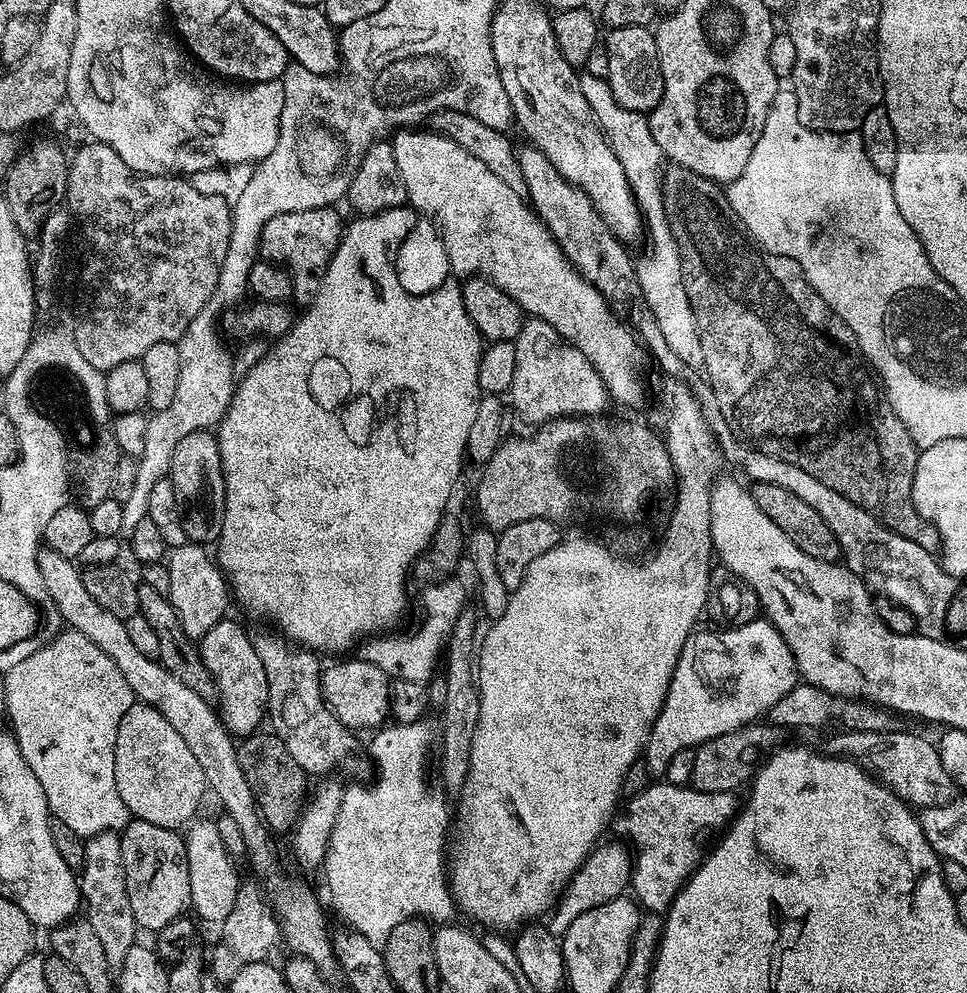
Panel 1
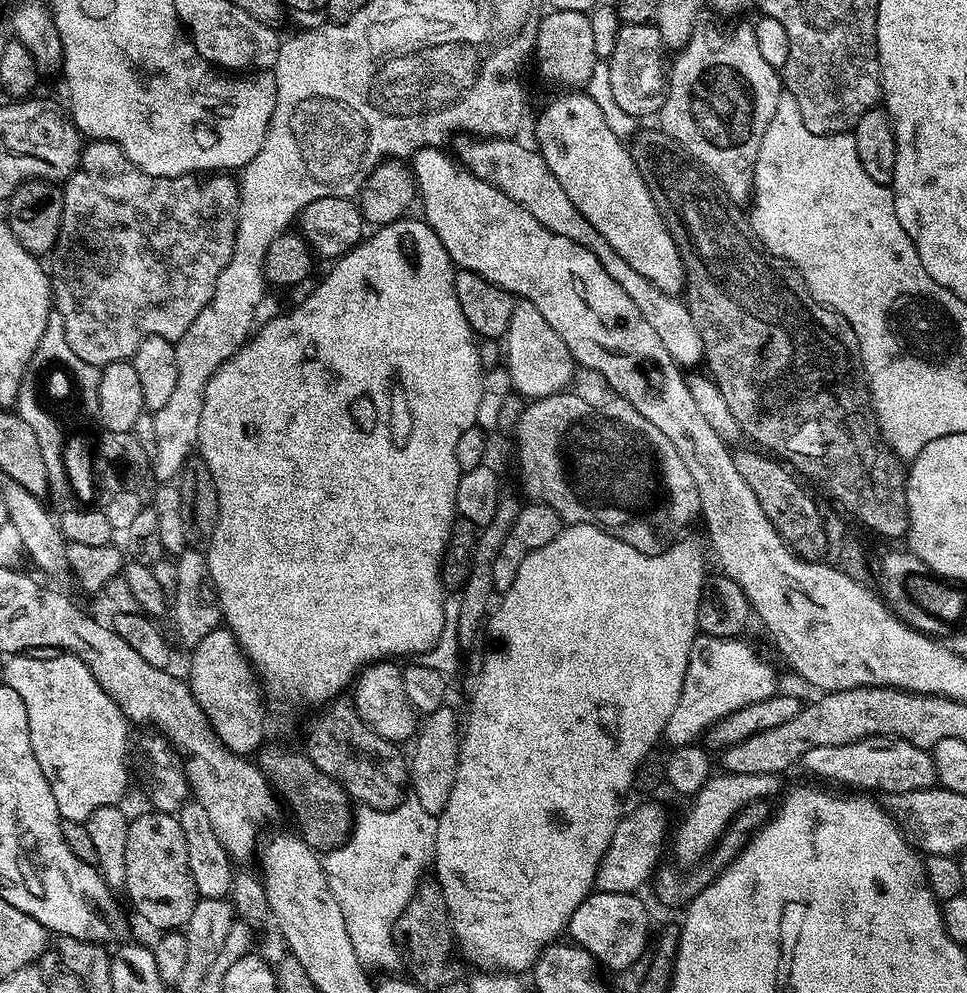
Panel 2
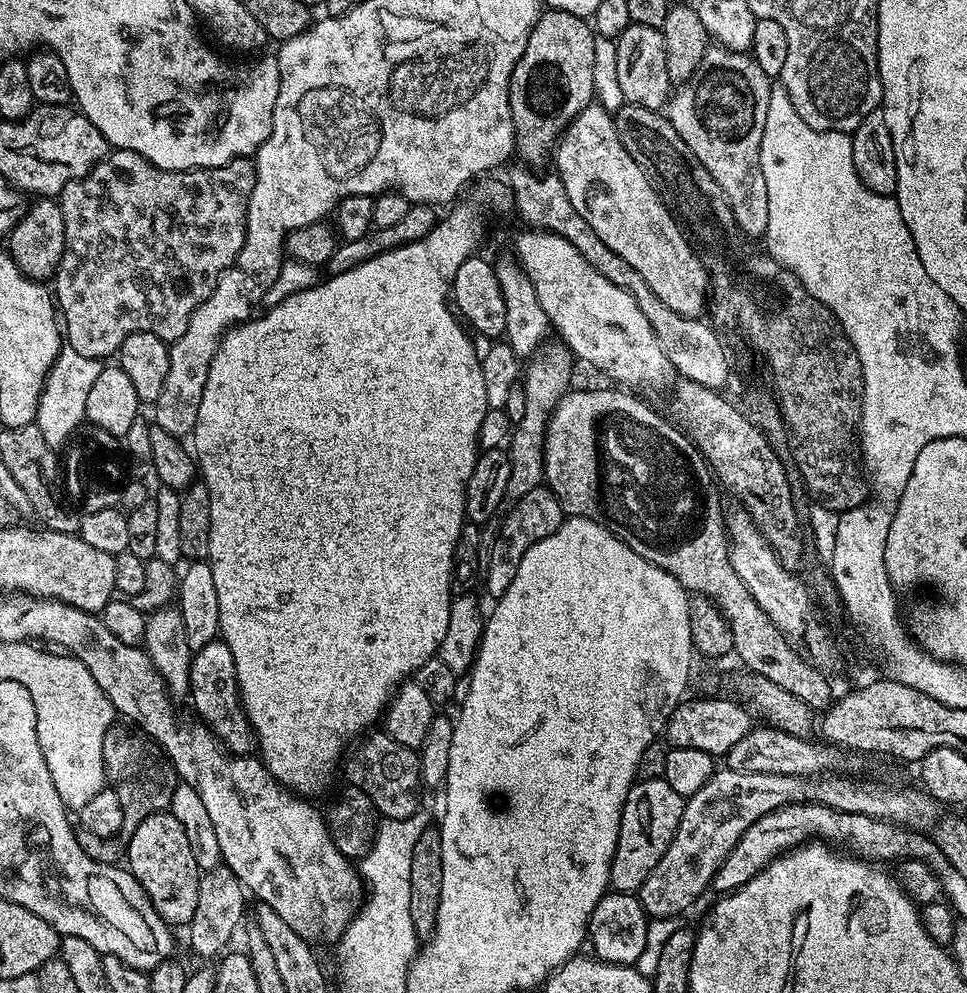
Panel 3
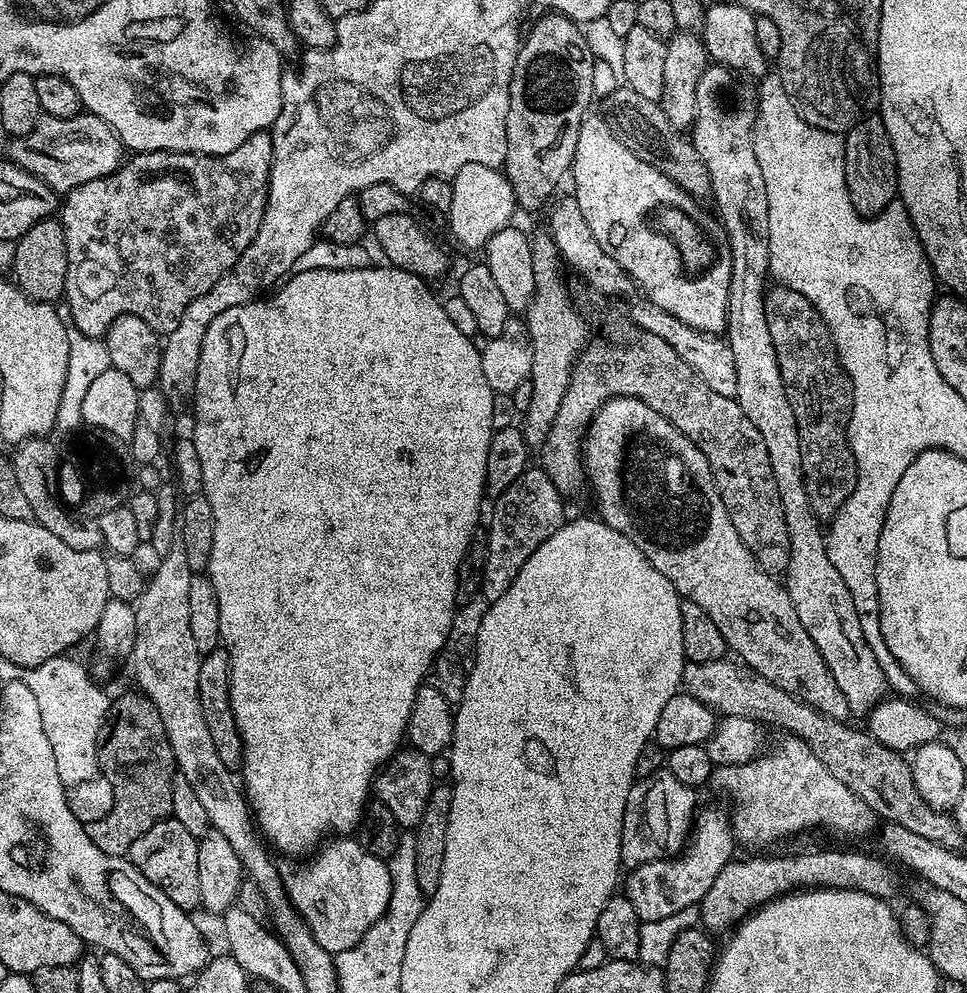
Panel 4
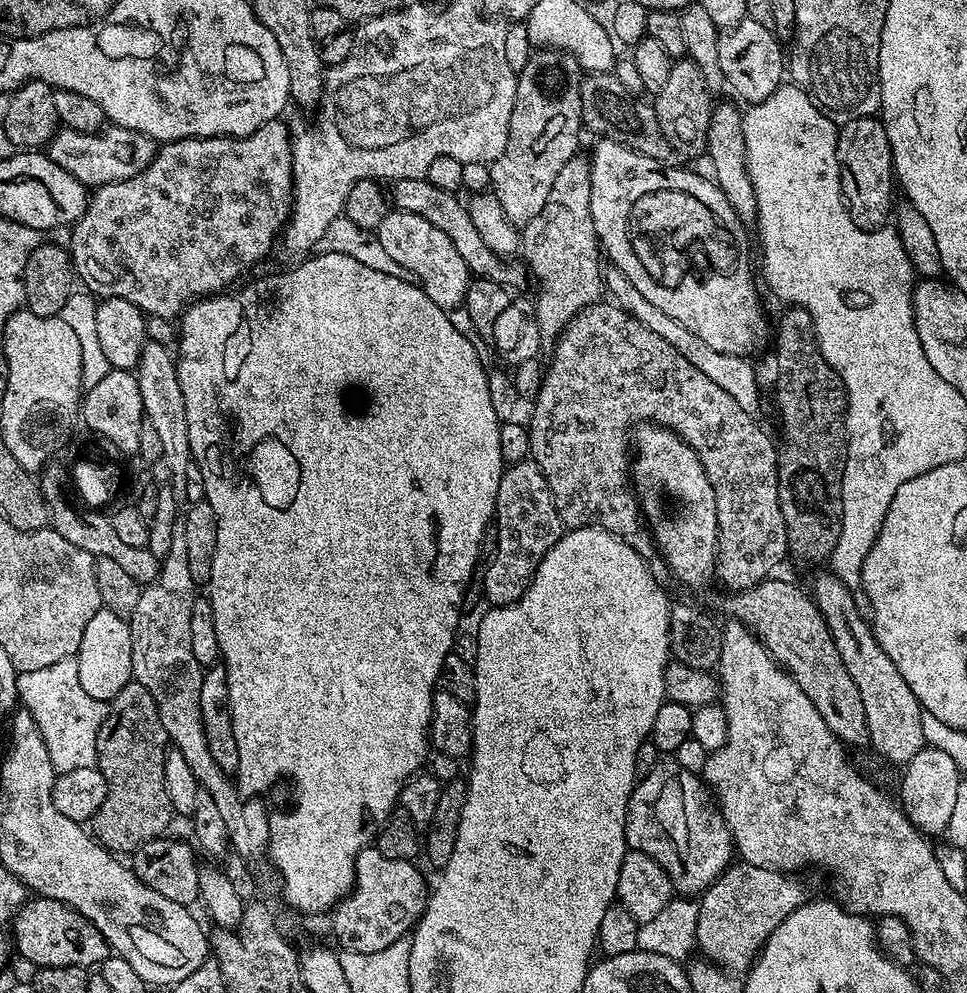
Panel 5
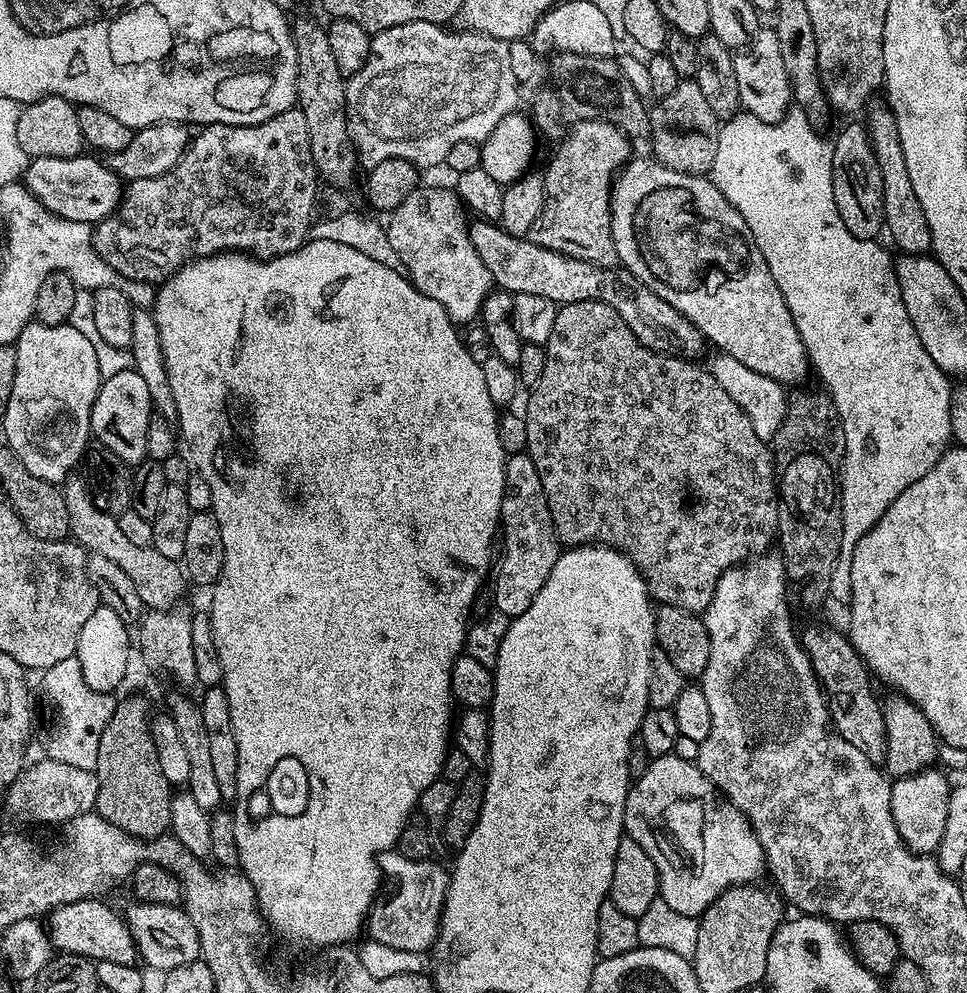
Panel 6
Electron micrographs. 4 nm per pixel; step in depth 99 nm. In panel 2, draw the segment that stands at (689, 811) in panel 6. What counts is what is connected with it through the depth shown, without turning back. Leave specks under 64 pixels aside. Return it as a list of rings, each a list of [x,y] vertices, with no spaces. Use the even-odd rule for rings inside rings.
[[[640,804],[636,812],[621,815],[614,838],[610,838],[610,846],[606,846],[606,854],[596,871],[595,891],[635,893],[647,880],[649,883],[667,832],[668,816],[660,804]]]

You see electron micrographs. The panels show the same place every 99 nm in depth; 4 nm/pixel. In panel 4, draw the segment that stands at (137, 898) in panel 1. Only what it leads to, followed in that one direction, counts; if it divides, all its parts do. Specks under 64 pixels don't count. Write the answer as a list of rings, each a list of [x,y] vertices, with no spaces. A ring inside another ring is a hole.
[[[171,818],[154,822],[154,826],[150,826],[150,830],[146,830],[138,842],[134,842],[130,859],[149,882],[158,886],[158,890],[162,890],[162,894],[174,902],[174,906],[187,913],[191,913],[192,908],[201,907],[198,894],[198,838],[190,834],[182,822]]]

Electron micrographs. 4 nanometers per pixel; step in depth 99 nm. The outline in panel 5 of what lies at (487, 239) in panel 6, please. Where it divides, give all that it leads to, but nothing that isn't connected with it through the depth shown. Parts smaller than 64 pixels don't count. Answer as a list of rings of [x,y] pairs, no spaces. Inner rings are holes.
[[[423,176],[393,180],[390,184],[391,207],[402,212],[418,214],[434,226],[438,226],[438,230],[442,230],[446,238],[454,242],[454,250],[462,254],[462,262],[466,262],[469,273],[473,277],[490,278],[494,282],[503,284],[509,290],[517,290],[516,288],[522,287],[524,283],[529,283],[530,273],[519,259],[494,254],[494,250],[490,250],[490,246],[486,246],[486,242],[478,238],[478,229],[474,226],[474,222],[470,222],[470,214],[465,201],[459,200],[460,198],[455,192],[447,192],[434,186]]]

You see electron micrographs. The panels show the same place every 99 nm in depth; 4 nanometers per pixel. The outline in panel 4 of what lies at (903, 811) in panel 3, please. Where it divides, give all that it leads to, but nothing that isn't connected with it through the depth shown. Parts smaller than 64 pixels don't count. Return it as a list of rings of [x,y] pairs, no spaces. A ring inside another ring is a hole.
[[[703,808],[698,812],[700,836],[693,835],[683,851],[662,860],[648,860],[627,873],[622,892],[627,896],[630,906],[634,906],[634,914],[638,914],[641,922],[655,922],[686,906],[699,905],[706,890],[710,890],[714,878],[718,878],[718,874],[722,874],[724,867],[734,859],[735,852],[732,851],[738,848],[738,841],[732,830],[729,813],[720,808]]]

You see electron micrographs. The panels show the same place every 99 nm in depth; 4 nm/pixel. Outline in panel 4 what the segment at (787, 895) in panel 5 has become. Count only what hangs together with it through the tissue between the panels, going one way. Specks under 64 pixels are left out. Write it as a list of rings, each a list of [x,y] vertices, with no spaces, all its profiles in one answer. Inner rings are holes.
[[[824,848],[821,852],[800,852],[797,856],[756,856],[753,860],[734,858],[724,867],[722,874],[714,878],[710,890],[706,890],[700,899],[699,923],[709,933],[727,933],[737,922],[745,920],[751,912],[769,904],[777,896],[810,888],[858,890],[874,894],[874,898],[879,900],[895,901],[895,896],[904,888],[901,869],[877,856],[868,852],[839,852],[836,848]]]

